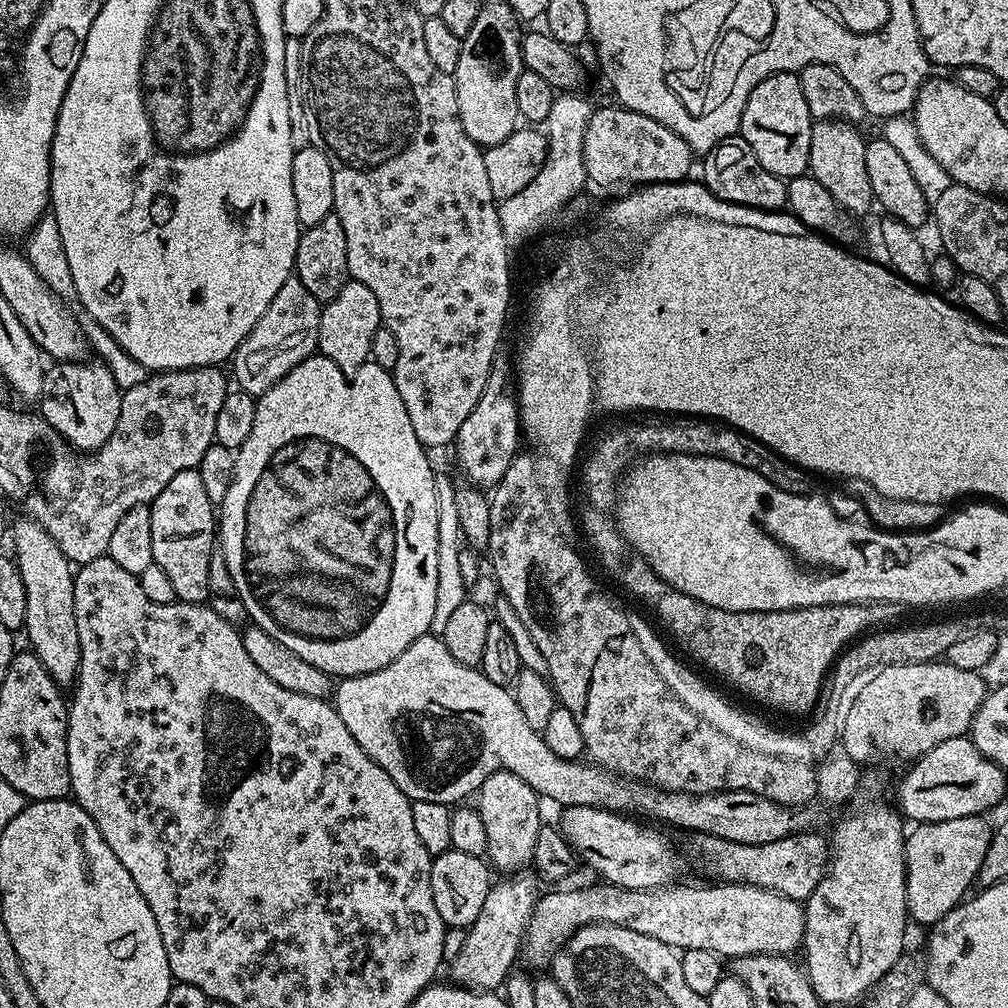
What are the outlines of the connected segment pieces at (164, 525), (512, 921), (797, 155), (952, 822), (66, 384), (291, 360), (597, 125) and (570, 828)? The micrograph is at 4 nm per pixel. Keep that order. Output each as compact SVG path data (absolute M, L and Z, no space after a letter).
M191 468L182 470L182 474L174 474L166 490L158 494L150 507L150 538L154 538L152 563L162 566L163 572L169 576L179 603L205 603L208 599L206 578L210 578L210 558L218 540L218 516L210 498L206 498L199 471Z
M516 874L501 880L504 880L501 884L500 881L493 883L478 918L474 918L474 922L467 928L462 954L450 962L450 980L453 985L481 992L499 989L513 971L512 963L521 955L524 932L528 929L538 899L538 880L532 874Z
M775 72L762 78L762 82L751 85L750 98L746 98L746 110L742 110L740 131L738 135L750 142L750 150L770 174L780 176L786 182L796 176L803 176L809 171L810 134L814 121L810 114L810 106L806 106L806 97L802 95L802 82L795 72Z
M983 815L967 816L966 818L950 818L946 822L933 824L917 823L916 828L907 833L904 841L906 854L906 898L908 899L908 914L925 926L936 924L950 910L954 910L969 895L968 887L977 883L980 867L986 858L986 850L992 841L993 825L984 821Z
M56 362L45 371L38 412L72 448L91 454L104 445L106 438L114 434L114 426L118 426L122 390L114 382L107 364L86 363Z
M290 278L286 282L282 282L282 286L278 289L278 294L274 294L270 306L266 306L266 314L262 314L262 318L258 318L258 322L252 327L250 334L246 334L244 341L237 346L236 354L230 361L232 372L236 375L237 382L240 383L237 384L239 391L259 398L266 390L273 388L283 376L290 374L290 370L294 370L294 366L298 366L317 351L321 307L321 301L316 300L314 294L310 294L310 290L306 290L306 286L302 286L300 280Z
M597 107L586 126L584 165L591 187L609 192L612 198L623 196L646 184L669 184L689 179L694 153L674 130L666 130L662 122L646 118L629 108Z
M570 806L561 811L558 827L568 840L573 853L584 859L601 881L620 888L650 890L671 885L680 872L680 856L660 832L635 824L619 811L607 812L605 808Z

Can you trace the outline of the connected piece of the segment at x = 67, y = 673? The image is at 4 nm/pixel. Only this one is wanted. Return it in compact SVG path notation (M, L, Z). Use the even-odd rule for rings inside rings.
M23 518L24 520L13 519L10 524L10 539L12 538L12 548L14 553L14 561L22 578L22 586L25 587L25 618L23 624L23 635L28 635L31 651L36 653L37 658L42 662L42 666L46 666L46 670L50 674L50 678L54 678L54 682L60 685L61 689L68 690L75 685L76 676L80 672L80 647L78 646L78 618L74 618L74 565L72 561L66 558L66 554L62 554L62 550L58 550L58 542L54 542L54 538L50 538L50 534L46 534L44 527L37 520L31 518Z

